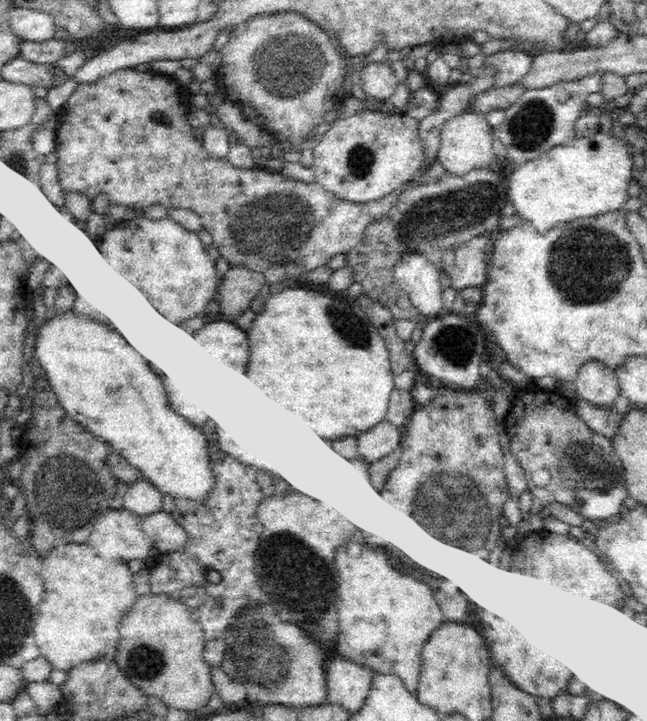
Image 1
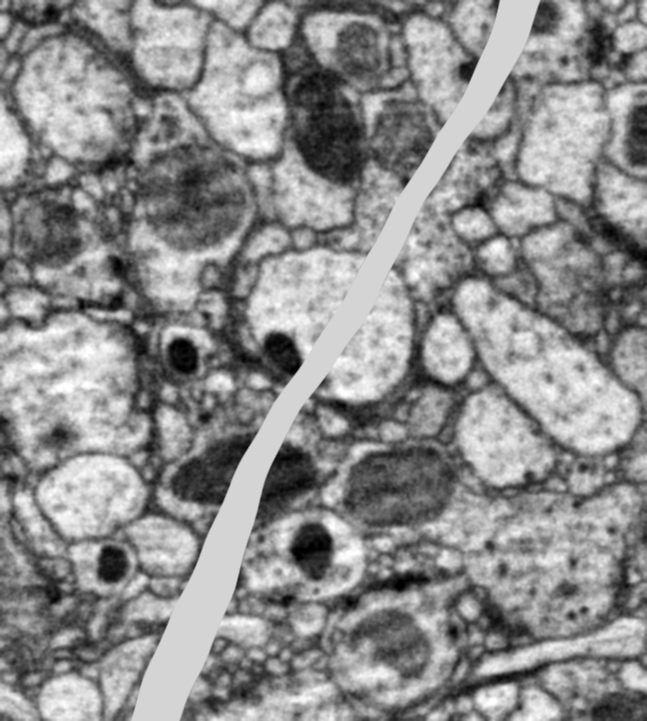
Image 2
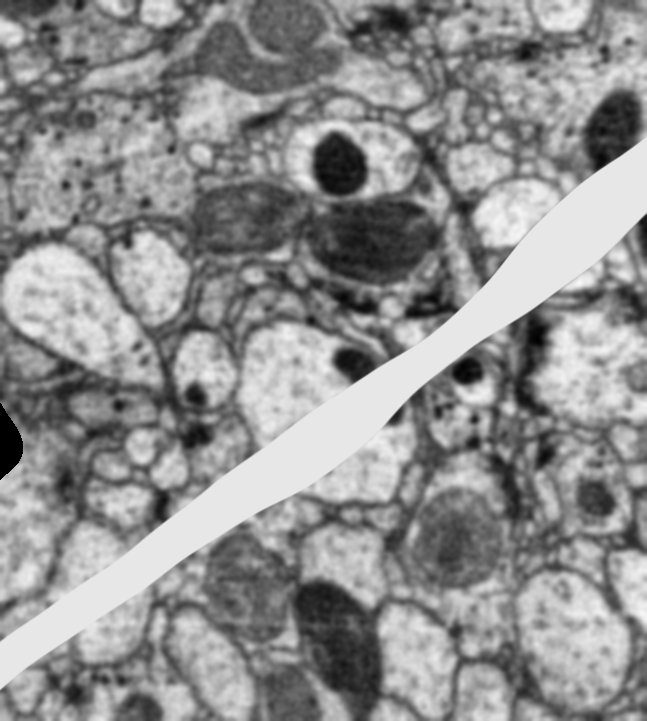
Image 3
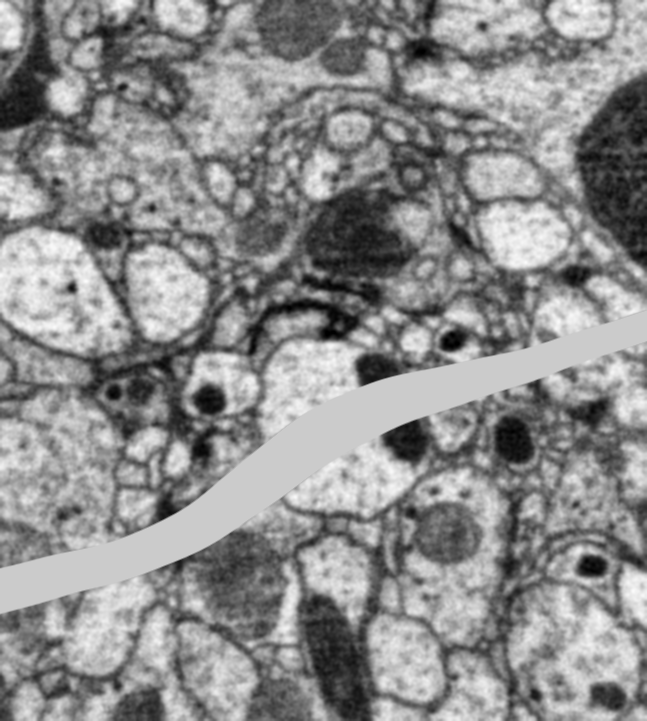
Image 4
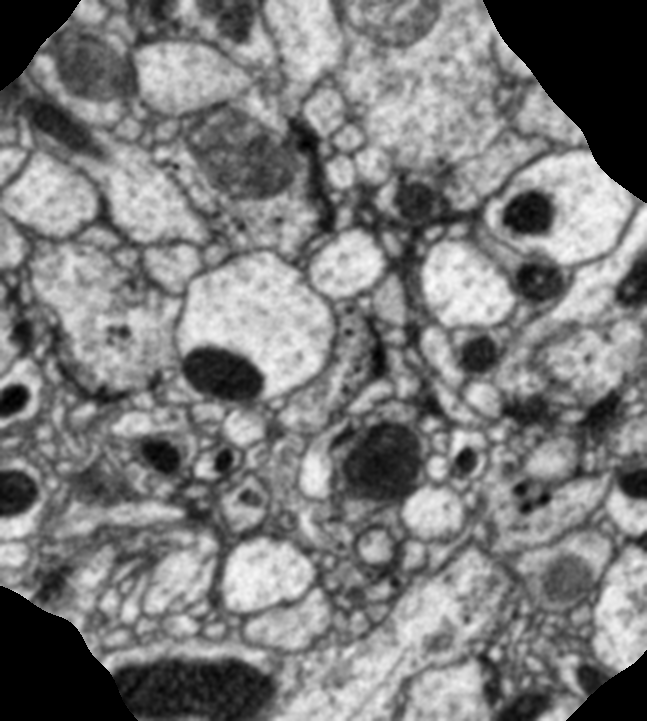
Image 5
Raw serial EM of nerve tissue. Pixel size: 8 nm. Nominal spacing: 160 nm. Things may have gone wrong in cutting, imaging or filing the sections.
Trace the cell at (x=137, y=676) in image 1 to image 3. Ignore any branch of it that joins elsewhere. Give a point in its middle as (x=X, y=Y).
(x=205, y=655)

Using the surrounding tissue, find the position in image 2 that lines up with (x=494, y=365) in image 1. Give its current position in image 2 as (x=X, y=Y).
(x=150, y=338)

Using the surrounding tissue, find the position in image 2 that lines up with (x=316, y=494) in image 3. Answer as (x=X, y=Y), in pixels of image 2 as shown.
(x=337, y=244)

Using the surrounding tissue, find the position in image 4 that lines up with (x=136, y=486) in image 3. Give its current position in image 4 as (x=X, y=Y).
(x=142, y=484)

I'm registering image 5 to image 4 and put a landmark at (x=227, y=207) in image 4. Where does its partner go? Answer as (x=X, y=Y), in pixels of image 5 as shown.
(x=490, y=396)

